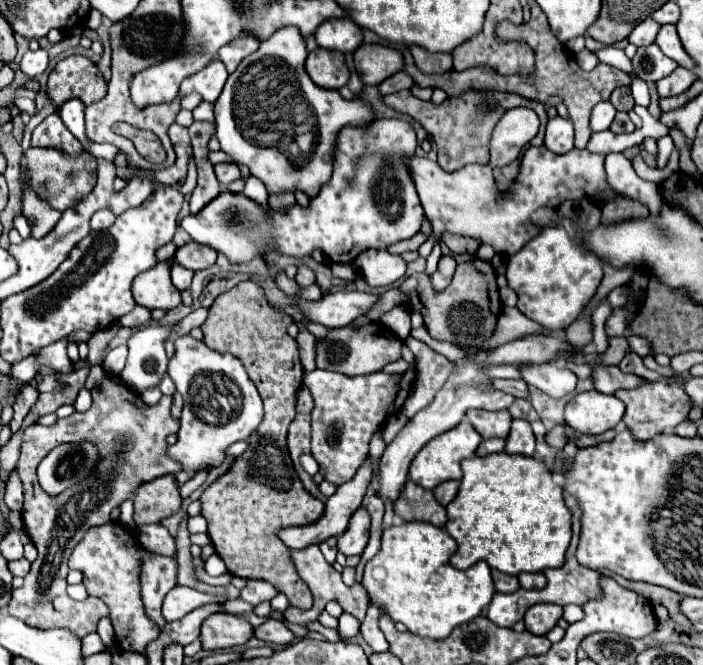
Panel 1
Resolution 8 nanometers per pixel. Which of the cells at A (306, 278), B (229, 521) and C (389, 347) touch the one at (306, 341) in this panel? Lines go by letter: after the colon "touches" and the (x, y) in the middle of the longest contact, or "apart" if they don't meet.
A: apart
B: touches (299, 354)
C: touches (315, 355)

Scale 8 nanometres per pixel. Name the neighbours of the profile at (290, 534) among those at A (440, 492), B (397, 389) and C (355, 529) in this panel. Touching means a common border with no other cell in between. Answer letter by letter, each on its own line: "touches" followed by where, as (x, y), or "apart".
A: apart
B: touches (354, 472)
C: touches (348, 522)

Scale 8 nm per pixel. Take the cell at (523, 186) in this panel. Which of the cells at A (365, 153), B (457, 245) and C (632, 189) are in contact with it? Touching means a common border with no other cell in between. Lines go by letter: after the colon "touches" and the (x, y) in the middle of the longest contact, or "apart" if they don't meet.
A: touches (415, 184)
B: touches (460, 235)
C: touches (607, 181)

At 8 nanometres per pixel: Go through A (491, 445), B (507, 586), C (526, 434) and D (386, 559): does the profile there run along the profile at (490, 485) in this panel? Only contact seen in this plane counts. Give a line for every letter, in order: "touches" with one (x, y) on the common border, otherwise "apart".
A: touches (489, 453)
B: touches (504, 573)
C: touches (518, 454)
D: touches (456, 551)

